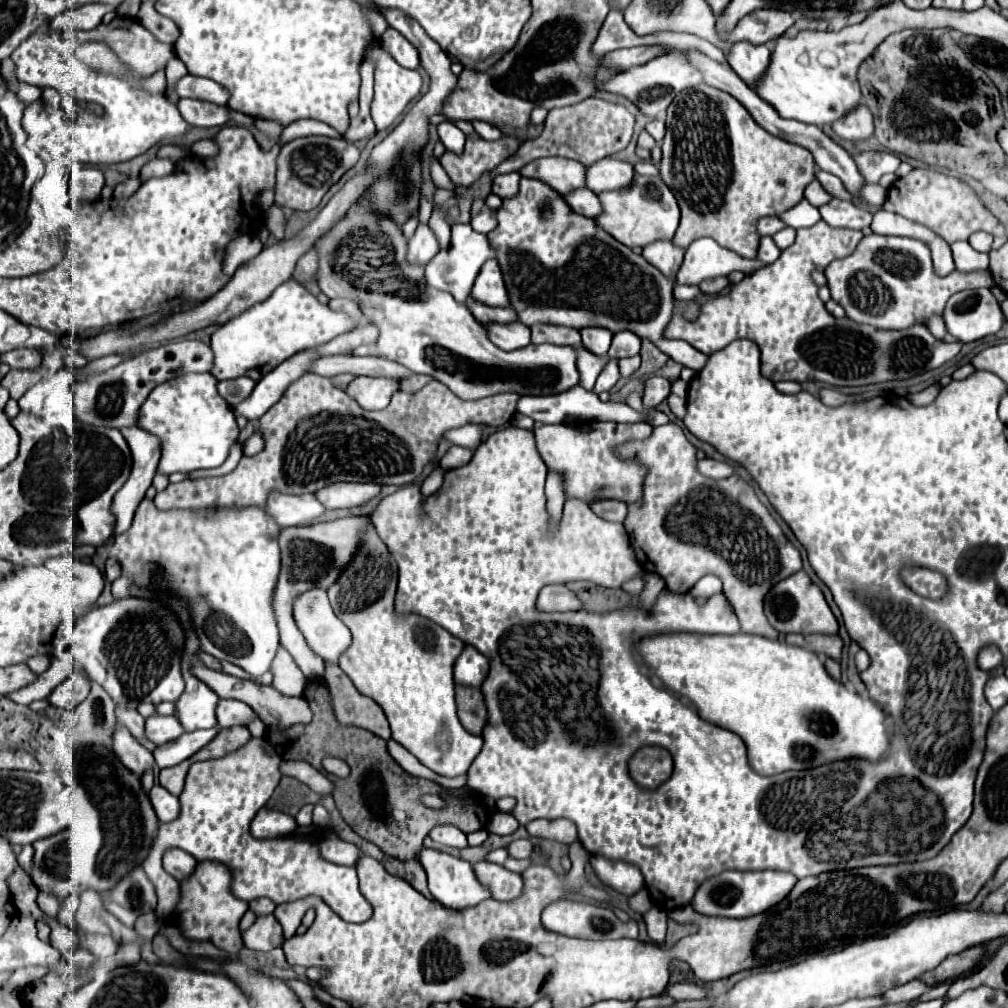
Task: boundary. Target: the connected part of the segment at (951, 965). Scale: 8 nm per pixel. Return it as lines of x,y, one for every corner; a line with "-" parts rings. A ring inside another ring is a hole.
983,946
967,948
967,950
961,952
961,954
955,954
955,956
945,958
935,970
923,974
919,980
927,982
929,986
935,986
935,984
941,984
941,982
955,980
955,978
959,978
961,974
969,972
971,968
975,968
975,966
981,962
983,954
985,954
985,948
983,948

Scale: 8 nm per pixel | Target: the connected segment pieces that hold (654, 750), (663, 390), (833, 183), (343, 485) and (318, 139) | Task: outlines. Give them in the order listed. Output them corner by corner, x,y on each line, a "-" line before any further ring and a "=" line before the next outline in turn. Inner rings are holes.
645,746
629,760
629,774
643,788
657,788
672,772
673,759
666,749
659,746
=
659,376
647,378
644,383
643,404
647,408
655,408
661,400
665,400
669,396
669,390
671,390
669,380
659,378
=
819,170
819,172
817,172
817,180
819,180
819,182
821,182
821,186
823,186
827,192
831,192
833,196
843,198
843,200
851,200
851,202
853,202
851,194
843,188
843,184
841,184
841,180
839,180
837,176
833,176
833,174
829,174
829,172
=
335,482
317,490
315,496
325,508
357,508
367,500
379,494
377,484
359,484
359,482
=
305,136
295,138
281,146
277,156
277,184
275,204
289,206
293,210
313,210
321,198
349,168
359,160
359,150
345,138
327,136

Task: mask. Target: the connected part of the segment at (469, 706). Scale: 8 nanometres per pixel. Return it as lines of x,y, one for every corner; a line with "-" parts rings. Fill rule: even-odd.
455,686
455,700
457,700
457,716
465,730
471,734
481,734
487,722
487,710
483,704
481,690
471,686

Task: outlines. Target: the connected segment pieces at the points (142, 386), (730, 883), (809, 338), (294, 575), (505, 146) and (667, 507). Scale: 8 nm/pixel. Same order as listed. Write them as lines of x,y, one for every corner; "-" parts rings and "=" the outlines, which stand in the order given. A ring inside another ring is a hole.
199,340
169,342
165,346
139,352
133,358
123,360
121,364
79,382
75,390
75,416
79,418
79,422
91,426
109,426
109,428
133,426
137,424
139,406
145,402
147,394
155,386
189,372
209,372
211,366
213,366
213,352
207,344
=
725,870
717,878
705,880
691,906
695,912
705,916
721,916
721,918
747,918
759,912
769,910
771,906
779,904
797,884
797,878
789,872
779,870
757,870
757,872
741,872
741,870
=
823,220
817,222
811,228
799,228
797,230
797,240
793,246
785,248
777,262
755,270
753,274
747,274
739,284
731,288
729,294
717,294
717,296
707,296
701,294
699,300
699,316
697,320
687,320
683,316
683,308
689,302
675,300
673,316
671,322
667,324
663,338
677,338
689,342
693,348
701,350
703,354
713,354
727,344
731,344
737,338
747,338
753,340
759,350
761,350
761,374
769,378
771,382
781,382
781,380
795,380
795,382
805,382
805,380
819,380
825,384
833,386
865,386
865,384
875,384
875,382
887,382
887,380
905,380
917,374
923,374
927,370
939,368
941,364
949,362
955,358
961,350
961,342
943,342
937,340
927,326
911,326
907,330
877,330
873,326
857,324
849,318
833,318
823,302
817,296
817,286
811,282
811,272
819,266
825,268
831,264
831,260
845,258
849,256
863,234
859,230
843,230
843,228
831,228
-
793,360
797,366
787,372
785,364
=
349,516
333,522
317,522
309,526
291,526
279,530
279,548
281,548
281,572
279,582
273,592
273,610
277,618
277,628
281,636
281,646
289,650
289,654
295,658
297,666
307,678
321,678
325,670
325,662
307,650
303,636
299,634
299,628
295,626
295,620
291,618
291,606
293,600
303,594
303,590
309,590
309,586
331,586
335,578
343,572
343,566
353,558
357,546
359,546
359,530
369,522
369,516
=
479,134
467,136
463,154
445,152
439,162
455,188
469,188
481,178
483,172
495,170
503,160
513,156
523,144
517,136
503,136
501,140
483,140
=
675,422
653,428
651,438
623,442
613,450
621,460
637,460
647,468
641,504
627,504
629,510
623,524
641,568
645,572
655,572
657,576
661,576
667,588
679,594
689,592
693,584
707,574
719,576
723,582
723,592
741,622
741,632
777,640
779,632
767,622
767,616
763,614
763,598
777,582
801,570
801,556
797,548
789,544
769,510
759,502
753,488
735,474
725,480
711,480
701,476
695,470
695,446
683,436
681,426
677,426

